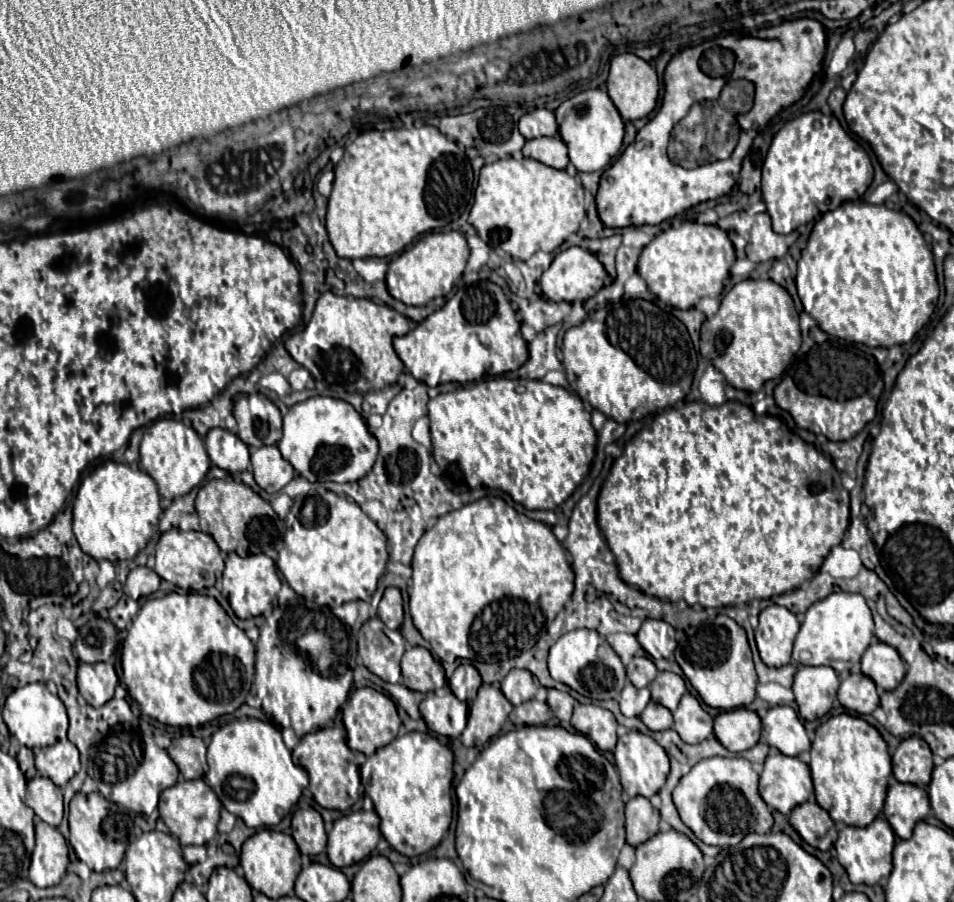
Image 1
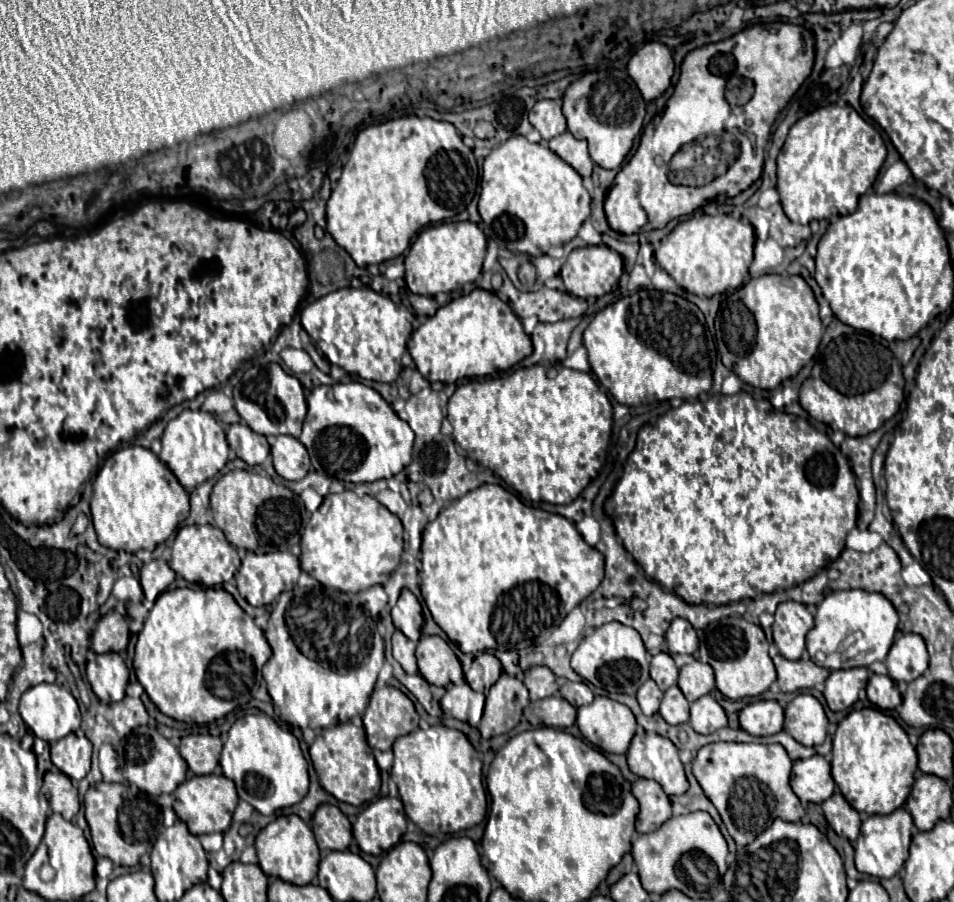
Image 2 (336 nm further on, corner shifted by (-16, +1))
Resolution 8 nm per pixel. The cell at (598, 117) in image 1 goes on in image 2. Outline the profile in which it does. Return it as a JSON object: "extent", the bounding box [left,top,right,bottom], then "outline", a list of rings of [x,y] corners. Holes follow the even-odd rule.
{"extent":[564,70,646,168],"outline":[[[596,70],[572,82],[564,94],[568,132],[588,142],[590,158],[602,168],[618,168],[642,130],[646,102],[626,70]]]}

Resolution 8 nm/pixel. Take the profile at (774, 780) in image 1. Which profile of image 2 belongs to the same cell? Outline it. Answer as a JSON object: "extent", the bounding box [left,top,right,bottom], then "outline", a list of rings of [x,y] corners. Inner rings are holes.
{"extent":[790,754,834,804],"outline":[[[818,754],[794,762],[790,784],[802,804],[822,804],[834,792],[830,764]]]}

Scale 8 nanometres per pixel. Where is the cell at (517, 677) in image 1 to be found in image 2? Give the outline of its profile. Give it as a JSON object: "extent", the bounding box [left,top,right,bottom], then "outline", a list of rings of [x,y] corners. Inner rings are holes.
{"extent":[524,666,558,702],"outline":[[[534,666],[530,668],[526,674],[524,674],[524,684],[530,692],[530,700],[536,702],[536,700],[542,700],[542,698],[548,698],[548,696],[554,696],[558,694],[558,682],[556,682],[556,676],[550,668],[546,666]]]}

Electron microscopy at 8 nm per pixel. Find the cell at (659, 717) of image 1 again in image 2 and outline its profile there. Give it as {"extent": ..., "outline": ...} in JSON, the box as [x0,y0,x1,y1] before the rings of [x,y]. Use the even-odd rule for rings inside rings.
{"extent":[660,686,688,724],"outline":[[[672,686],[666,690],[662,704],[660,704],[660,716],[668,722],[668,724],[684,724],[688,722],[688,700],[684,698],[684,694],[680,692],[678,686]]]}

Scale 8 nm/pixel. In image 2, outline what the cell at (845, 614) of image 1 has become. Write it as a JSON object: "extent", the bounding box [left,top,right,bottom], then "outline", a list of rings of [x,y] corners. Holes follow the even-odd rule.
{"extent":[806,590,898,670],"outline":[[[840,590],[828,594],[814,616],[814,628],[808,634],[806,650],[810,658],[828,670],[870,666],[872,662],[884,662],[898,626],[898,614],[890,600],[876,592],[864,590]]]}

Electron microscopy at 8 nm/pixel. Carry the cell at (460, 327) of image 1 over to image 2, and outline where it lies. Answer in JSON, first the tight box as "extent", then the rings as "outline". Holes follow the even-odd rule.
{"extent":[408,288,532,384],"outline":[[[476,288],[468,296],[452,300],[428,318],[408,340],[408,352],[418,372],[428,382],[452,384],[460,378],[490,376],[510,370],[532,354],[532,340],[524,332],[520,318],[496,294]]]}

